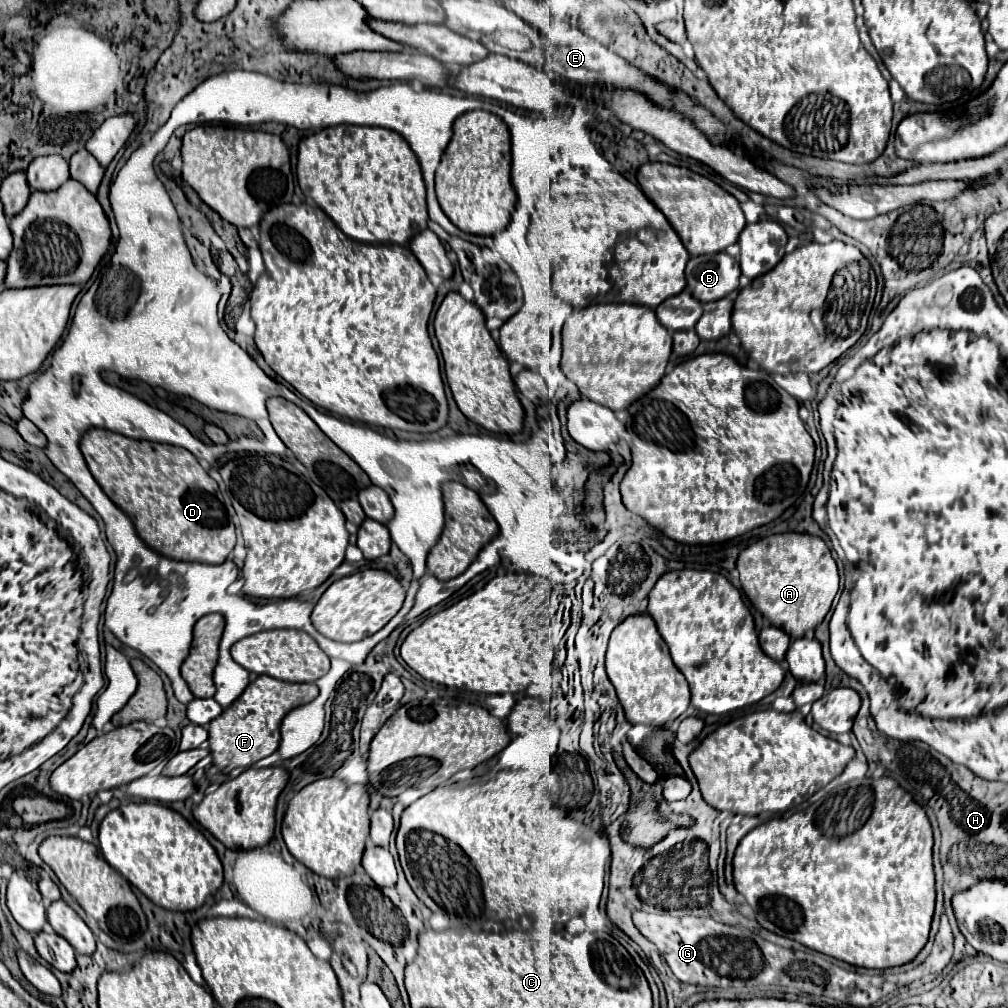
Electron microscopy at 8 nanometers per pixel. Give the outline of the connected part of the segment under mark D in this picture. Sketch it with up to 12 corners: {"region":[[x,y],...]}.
{"region":[[89,429],[81,453],[159,555],[221,565],[235,525],[189,451]]}

